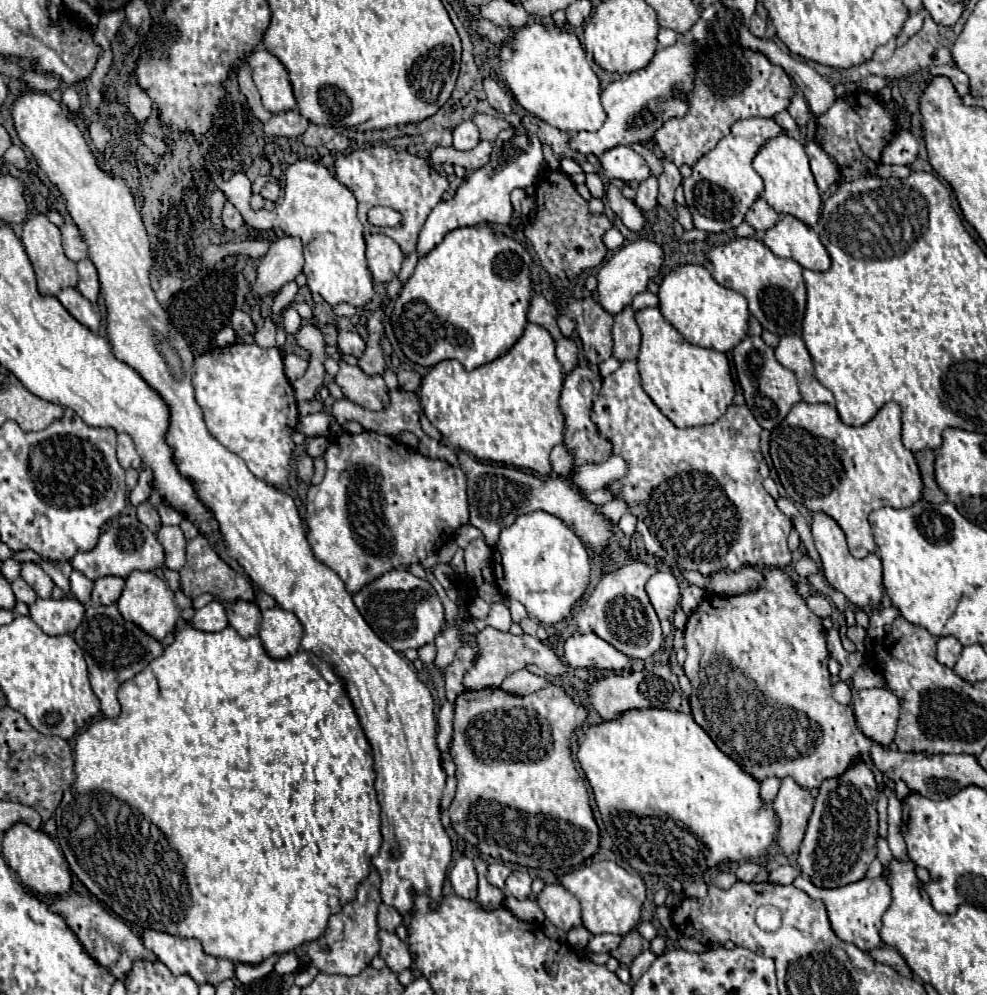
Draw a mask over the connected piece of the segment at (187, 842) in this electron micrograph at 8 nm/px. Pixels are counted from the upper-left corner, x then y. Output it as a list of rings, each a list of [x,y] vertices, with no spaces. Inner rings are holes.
[[[188,624],[176,632],[174,642],[164,648],[162,656],[154,658],[142,672],[118,688],[118,700],[122,706],[118,718],[90,722],[76,738],[76,782],[70,788],[72,794],[64,794],[54,816],[58,826],[56,838],[78,880],[126,922],[144,930],[152,928],[180,938],[196,938],[202,942],[206,954],[230,962],[260,964],[276,952],[292,952],[322,936],[330,914],[339,913],[346,902],[354,900],[356,886],[368,876],[370,858],[378,854],[382,842],[370,744],[344,690],[344,682],[332,664],[306,650],[274,660],[264,652],[258,636],[240,638],[230,626],[222,632],[202,632]],[[332,897],[340,900],[340,906],[328,906]]]

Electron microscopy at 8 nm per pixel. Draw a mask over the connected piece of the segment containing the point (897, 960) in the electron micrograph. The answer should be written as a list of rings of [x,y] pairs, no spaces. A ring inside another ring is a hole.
[[[890,946],[872,948],[868,954],[870,954],[870,958],[872,958],[872,960],[882,962],[882,964],[888,964],[890,968],[894,968],[898,974],[902,974],[902,976],[906,976],[906,978],[912,978],[912,976],[914,976],[914,974],[910,972],[910,968],[906,966],[904,958],[902,958],[894,948],[890,948]]]

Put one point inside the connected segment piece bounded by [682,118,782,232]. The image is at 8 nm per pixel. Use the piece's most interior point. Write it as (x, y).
(723, 186)

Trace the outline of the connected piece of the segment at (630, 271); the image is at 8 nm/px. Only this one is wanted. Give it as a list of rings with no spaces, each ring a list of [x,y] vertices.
[[[636,240],[622,250],[618,250],[598,272],[598,302],[608,314],[620,314],[632,304],[632,298],[646,290],[648,282],[662,266],[662,248],[650,240]]]

